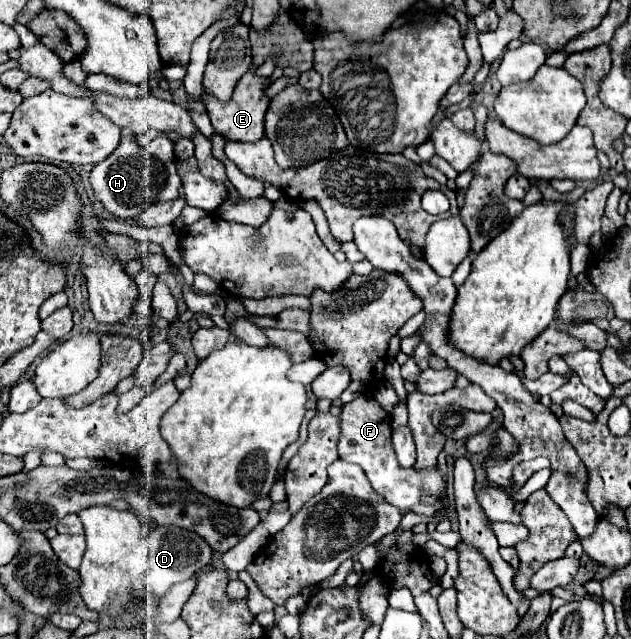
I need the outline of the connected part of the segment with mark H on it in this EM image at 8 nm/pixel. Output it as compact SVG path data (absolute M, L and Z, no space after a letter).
M133 134L123 136L117 150L93 166L89 182L97 200L117 218L137 218L141 214L141 202L177 200L181 190L181 176L177 172L177 156L173 142L167 136L155 138L149 146L139 146Z

